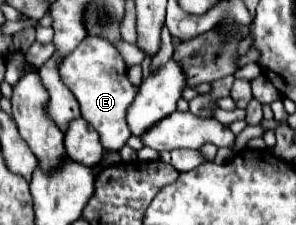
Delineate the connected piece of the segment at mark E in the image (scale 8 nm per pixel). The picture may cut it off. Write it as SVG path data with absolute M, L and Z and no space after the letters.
M87 35L83 43L75 51L71 51L63 59L63 63L59 63L59 73L61 81L71 89L71 93L79 101L83 119L93 125L93 129L99 133L103 147L119 151L131 137L125 123L125 113L137 95L137 87L129 83L127 67L113 43L97 35Z

